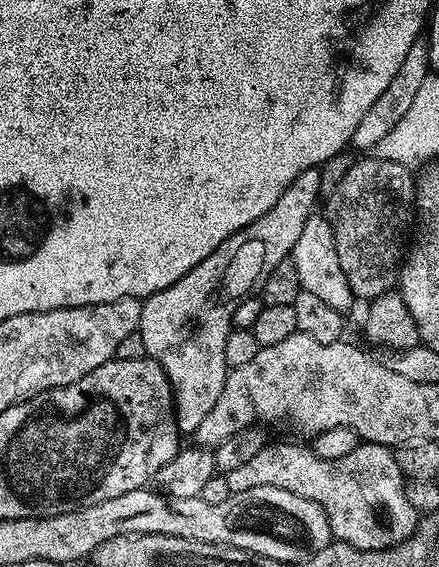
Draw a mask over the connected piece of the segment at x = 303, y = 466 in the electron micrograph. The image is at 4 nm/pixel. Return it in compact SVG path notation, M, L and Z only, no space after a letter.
M298 440L274 441L264 445L263 449L257 451L257 455L253 455L253 459L249 459L242 467L236 467L234 471L226 473L232 494L249 491L249 487L281 487L281 491L293 491L293 495L301 495L301 499L309 499L323 508L334 540L344 541L358 549L392 549L402 541L409 540L419 528L420 514L406 497L403 472L394 452L388 446L361 443L342 459L321 459L310 444L300 443Z

